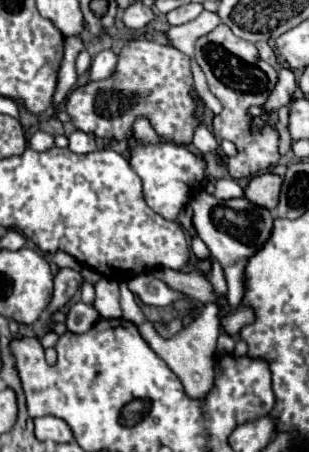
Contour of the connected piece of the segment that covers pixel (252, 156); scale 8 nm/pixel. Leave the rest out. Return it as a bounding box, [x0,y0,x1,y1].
[195,24,279,178]

